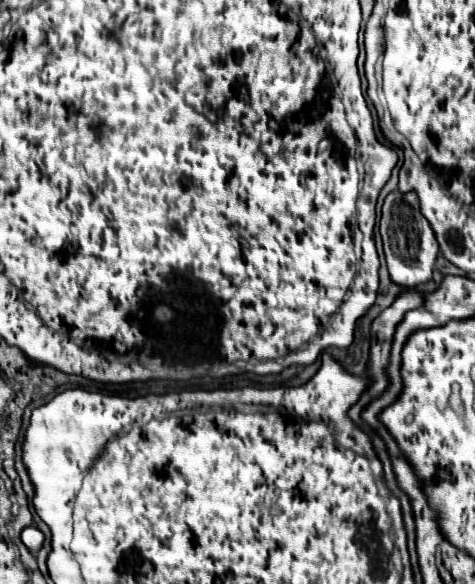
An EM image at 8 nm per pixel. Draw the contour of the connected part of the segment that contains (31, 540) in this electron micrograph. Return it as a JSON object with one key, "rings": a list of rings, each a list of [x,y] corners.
{"rings":[[[26,527],[24,531],[22,531],[22,535],[20,535],[20,539],[22,539],[22,543],[28,547],[28,551],[32,551],[32,553],[36,553],[40,547],[42,547],[42,543],[44,543],[44,535],[42,535],[42,531],[38,529],[38,527]]]}

